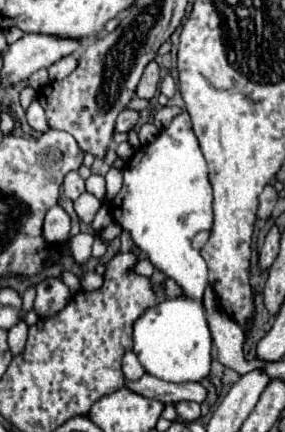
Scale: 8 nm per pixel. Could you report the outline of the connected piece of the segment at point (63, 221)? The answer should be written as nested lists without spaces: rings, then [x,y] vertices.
[[[53,206],[43,222],[43,238],[49,244],[65,242],[69,238],[69,216],[61,206]]]

